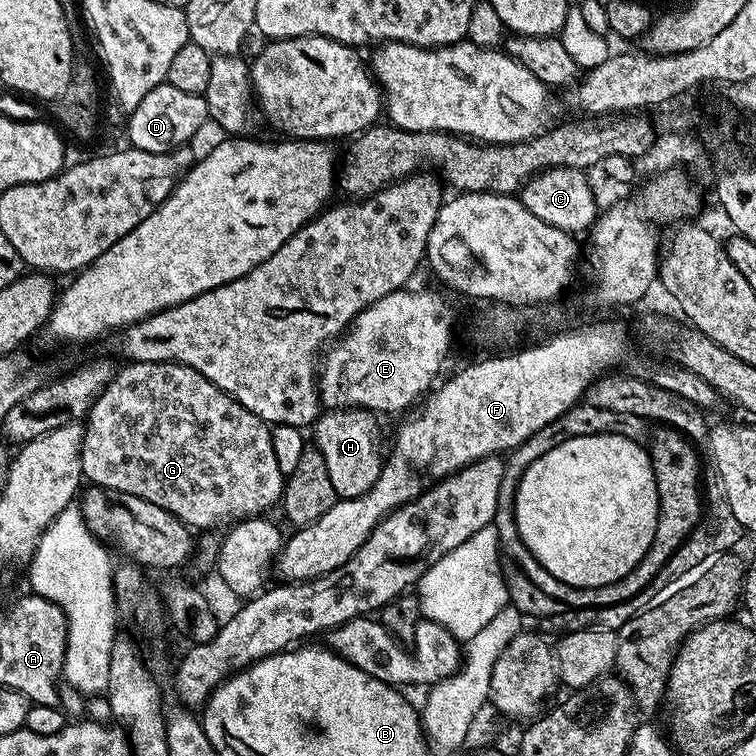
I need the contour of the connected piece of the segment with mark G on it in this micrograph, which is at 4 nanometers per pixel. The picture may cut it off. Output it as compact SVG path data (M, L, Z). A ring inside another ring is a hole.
M135 362L127 365L113 375L112 381L105 386L102 394L92 404L86 417L84 428L84 441L80 447L80 471L83 479L89 485L97 488L107 488L113 494L125 492L134 494L138 498L146 498L146 502L154 502L154 506L162 506L162 510L170 510L183 524L193 530L212 530L215 524L223 520L227 522L239 522L254 516L267 513L267 508L272 503L279 501L284 494L284 481L286 475L278 468L278 461L274 456L274 446L271 444L272 428L259 420L246 406L242 406L230 394L218 390L214 382L202 378L198 370L190 370L190 366L181 364L137 364Z

